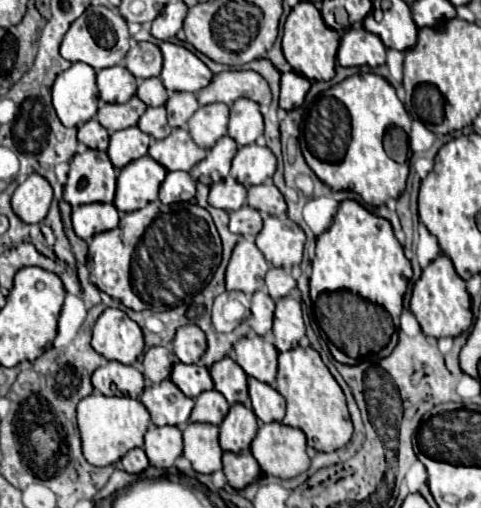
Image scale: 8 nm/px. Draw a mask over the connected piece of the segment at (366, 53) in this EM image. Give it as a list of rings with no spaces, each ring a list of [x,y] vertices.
[[[352,26],[344,32],[338,48],[338,64],[344,68],[352,66],[382,66],[386,62],[386,46],[376,34],[366,32],[364,26]]]

